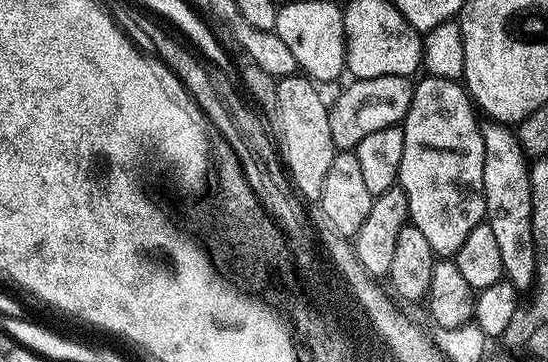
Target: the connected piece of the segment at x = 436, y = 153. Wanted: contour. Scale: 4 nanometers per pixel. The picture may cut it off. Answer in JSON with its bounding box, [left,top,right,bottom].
[399,75,485,258]

